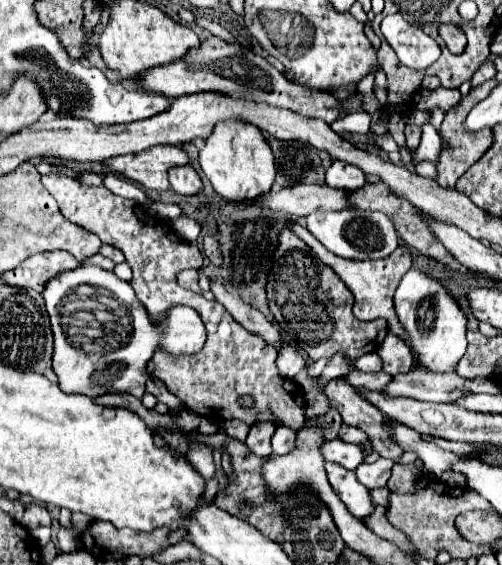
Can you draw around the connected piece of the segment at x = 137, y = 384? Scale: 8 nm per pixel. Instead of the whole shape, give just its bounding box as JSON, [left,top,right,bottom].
[52,297,206,399]

